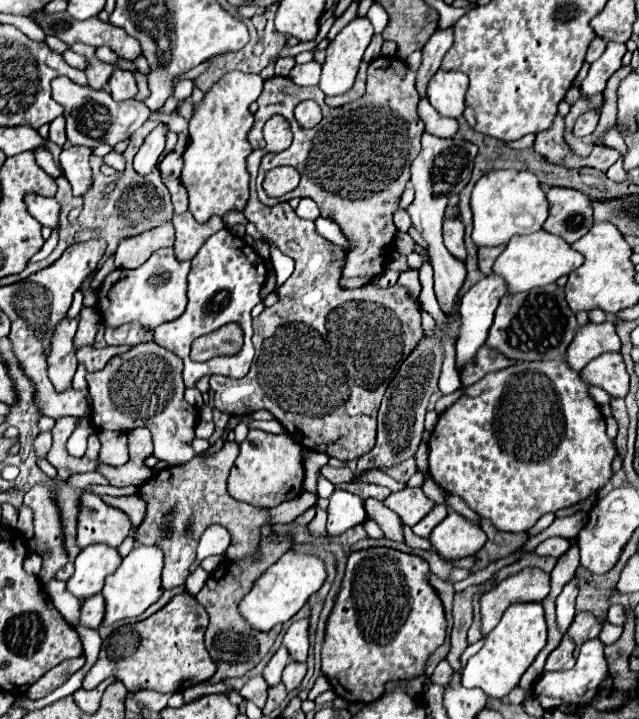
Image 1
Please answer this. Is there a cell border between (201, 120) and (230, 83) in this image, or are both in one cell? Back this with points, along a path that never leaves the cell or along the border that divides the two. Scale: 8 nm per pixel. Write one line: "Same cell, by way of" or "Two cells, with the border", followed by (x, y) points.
Same cell, by way of (204, 110)

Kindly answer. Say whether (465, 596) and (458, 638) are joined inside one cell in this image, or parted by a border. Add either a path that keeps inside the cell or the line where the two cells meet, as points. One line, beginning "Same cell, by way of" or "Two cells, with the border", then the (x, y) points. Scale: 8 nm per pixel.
Same cell, by way of (466, 618)

